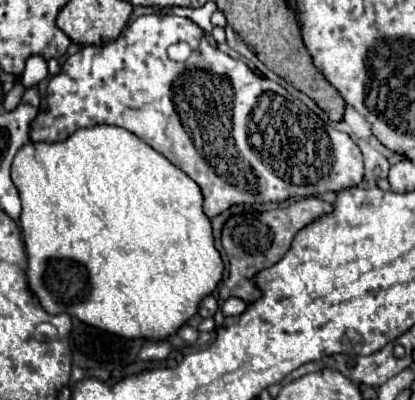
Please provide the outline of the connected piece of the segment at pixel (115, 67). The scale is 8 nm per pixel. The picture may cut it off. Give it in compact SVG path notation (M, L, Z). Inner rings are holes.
M139 16L117 40L101 46L85 46L69 56L61 66L61 74L49 80L47 104L49 112L39 112L31 126L33 142L61 142L77 128L97 124L125 128L199 184L203 192L203 212L209 218L241 202L283 202L291 196L339 192L363 180L361 150L345 132L327 126L299 98L249 70L243 60L233 60L211 46L195 22L179 16ZM175 42L187 42L191 46L187 62L169 60L167 48Z

